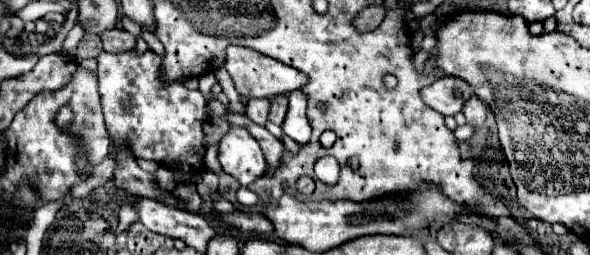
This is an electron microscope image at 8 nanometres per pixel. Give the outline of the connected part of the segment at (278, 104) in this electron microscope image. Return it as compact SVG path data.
M277 95L271 99L271 109L269 109L269 121L275 125L283 125L285 113L287 113L287 95Z

